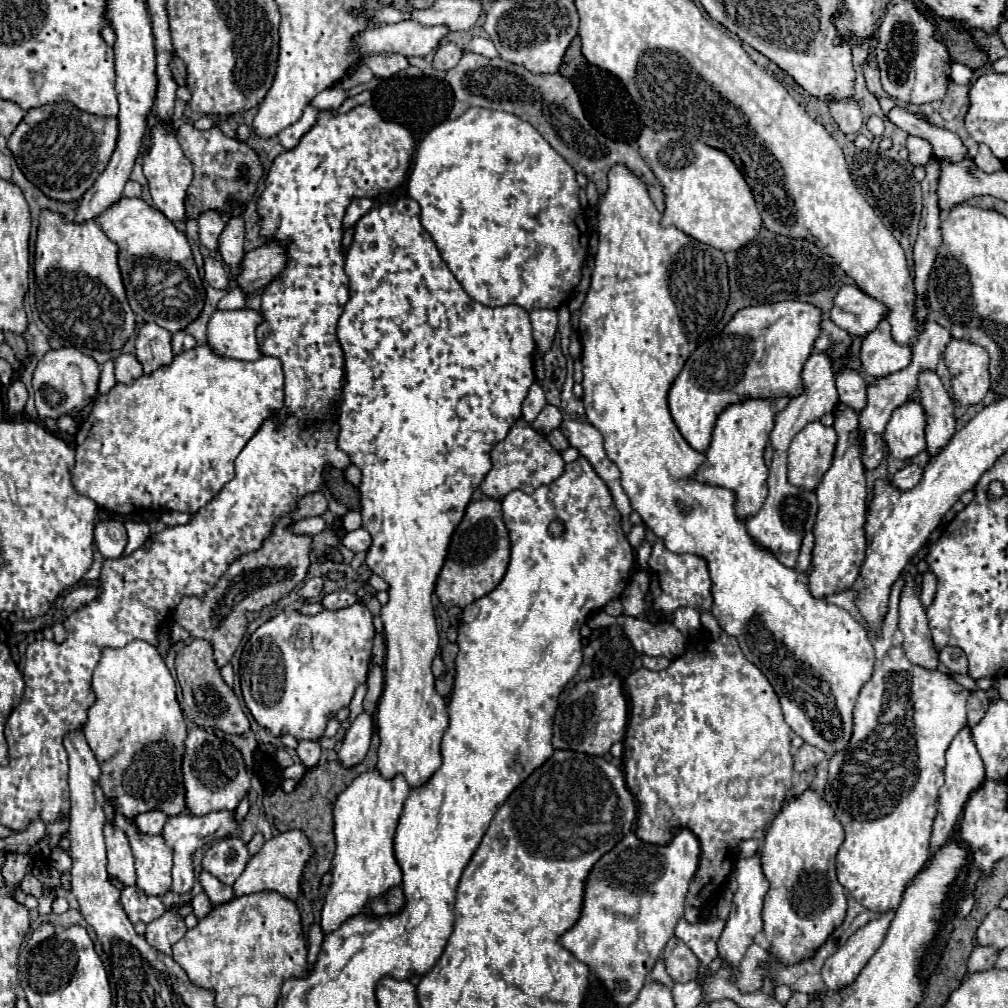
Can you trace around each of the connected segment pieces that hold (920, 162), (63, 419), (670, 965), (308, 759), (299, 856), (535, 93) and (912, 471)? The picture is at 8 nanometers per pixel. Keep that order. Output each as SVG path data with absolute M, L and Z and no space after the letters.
M908 136L906 148L908 148L908 162L912 166L924 166L932 156L930 144L918 136Z
M60 416L60 418L56 420L56 424L58 424L58 430L60 430L60 432L66 432L66 434L70 434L70 436L74 436L76 430L78 430L78 424L76 424L70 416Z
M676 936L670 938L670 942L664 948L662 958L664 958L666 972L672 976L674 982L690 982L698 976L700 960L680 938Z
M302 740L300 742L300 746L298 746L298 756L300 756L300 760L302 760L302 764L306 766L306 768L312 768L312 766L316 766L318 764L318 760L320 760L320 744L318 742L306 742L306 740Z
M288 830L282 832L262 844L262 848L250 856L246 870L238 876L232 888L235 896L244 896L244 894L254 894L254 892L278 892L290 900L298 898L298 888L300 888L300 878L306 862L312 856L312 846L304 832L300 830Z
M466 52L462 60L446 72L446 82L454 90L454 106L450 118L464 114L472 106L516 114L518 118L530 122L576 172L582 172L588 180L592 180L600 196L606 192L608 170L614 164L622 164L648 186L652 202L660 212L664 212L662 186L656 180L654 172L646 166L638 150L630 144L616 142L600 134L584 116L580 96L574 90L572 82L566 80L562 74L532 74L524 66L506 62L502 58L486 58L474 52Z
M910 464L900 472L896 472L896 476L892 478L892 484L900 490L910 490L920 482L920 478L922 478L922 468L916 464Z

